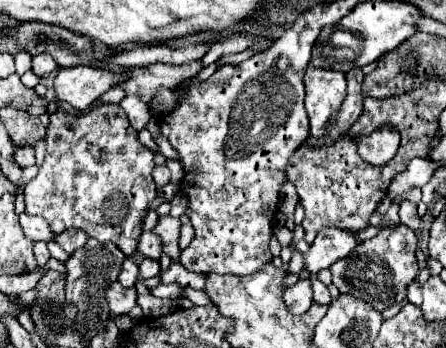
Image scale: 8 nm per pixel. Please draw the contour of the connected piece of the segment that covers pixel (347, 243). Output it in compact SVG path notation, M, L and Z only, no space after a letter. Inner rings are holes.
M337 227L321 229L321 233L317 233L309 251L303 255L305 267L311 273L317 273L319 269L331 267L335 261L347 257L357 245L359 241L353 231L337 229Z

